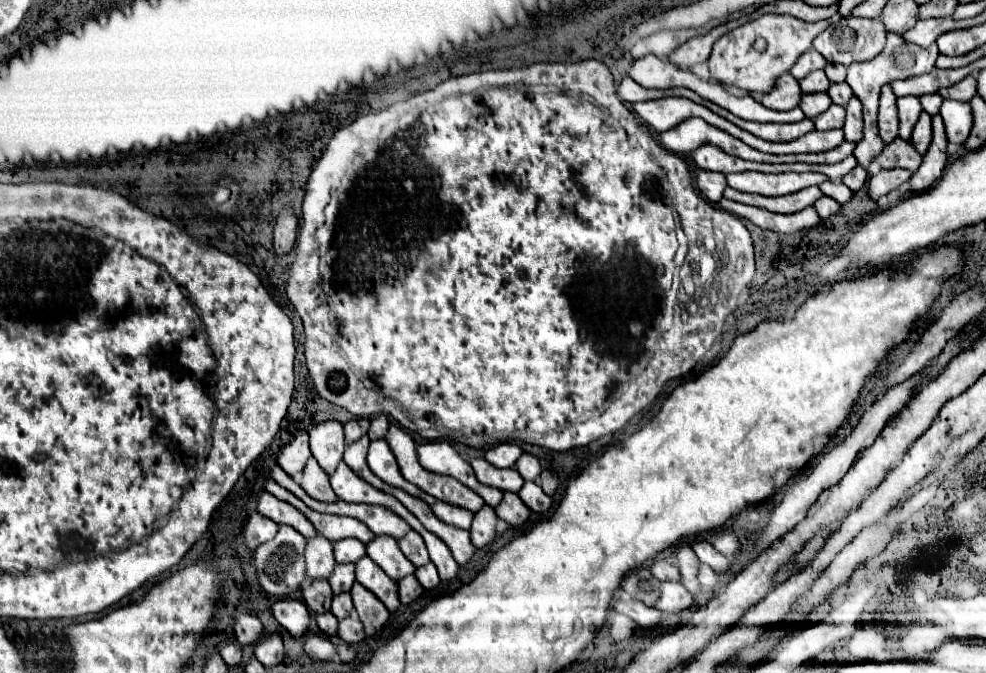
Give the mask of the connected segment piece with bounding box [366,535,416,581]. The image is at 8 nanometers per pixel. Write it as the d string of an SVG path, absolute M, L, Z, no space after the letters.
M378 535L378 537L374 537L366 545L366 553L394 581L400 581L402 577L406 577L406 575L416 571L416 567L400 551L398 541L394 537L390 537L390 535Z

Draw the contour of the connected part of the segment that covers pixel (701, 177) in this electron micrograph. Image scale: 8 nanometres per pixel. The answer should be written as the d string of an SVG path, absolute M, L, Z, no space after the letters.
M700 169L696 177L696 187L706 199L710 199L712 203L718 203L722 199L722 191L726 189L726 179L722 173Z

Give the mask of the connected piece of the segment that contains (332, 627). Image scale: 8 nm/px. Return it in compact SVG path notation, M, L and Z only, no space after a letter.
M330 611L316 615L316 623L318 623L318 627L320 627L320 631L322 631L324 635L328 635L328 637L336 635L336 629L338 629L338 619L336 619Z

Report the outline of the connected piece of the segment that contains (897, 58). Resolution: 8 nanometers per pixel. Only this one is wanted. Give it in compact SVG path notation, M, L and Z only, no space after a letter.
M888 33L888 43L884 47L884 51L874 57L872 61L866 63L852 63L848 67L848 77L846 83L852 87L854 95L862 101L864 105L864 137L856 143L854 149L854 157L858 159L858 163L862 167L868 167L872 157L880 153L882 149L882 139L878 137L878 127L876 127L876 113L878 113L878 97L880 97L880 89L886 83L892 83L894 79L908 79L908 77L916 77L916 75L926 75L936 67L936 59L938 59L938 45L930 45L928 49L922 49L914 43L906 43L900 39L900 35L896 33Z

